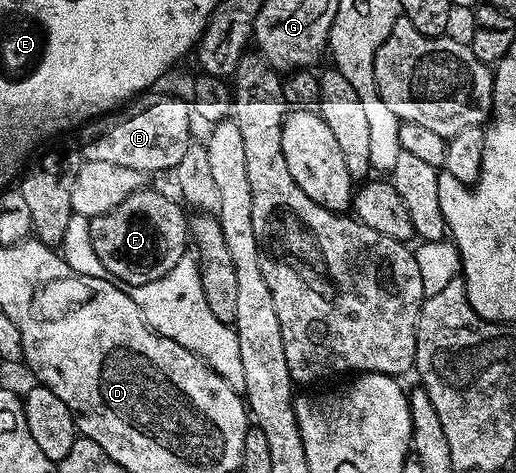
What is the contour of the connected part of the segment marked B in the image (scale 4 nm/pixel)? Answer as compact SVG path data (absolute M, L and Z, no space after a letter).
M148 93L138 99L136 110L120 108L110 114L92 118L78 131L79 146L86 161L119 164L133 168L146 176L159 174L162 170L174 171L182 156L193 145L191 120L193 110L179 98L166 98L163 94Z

